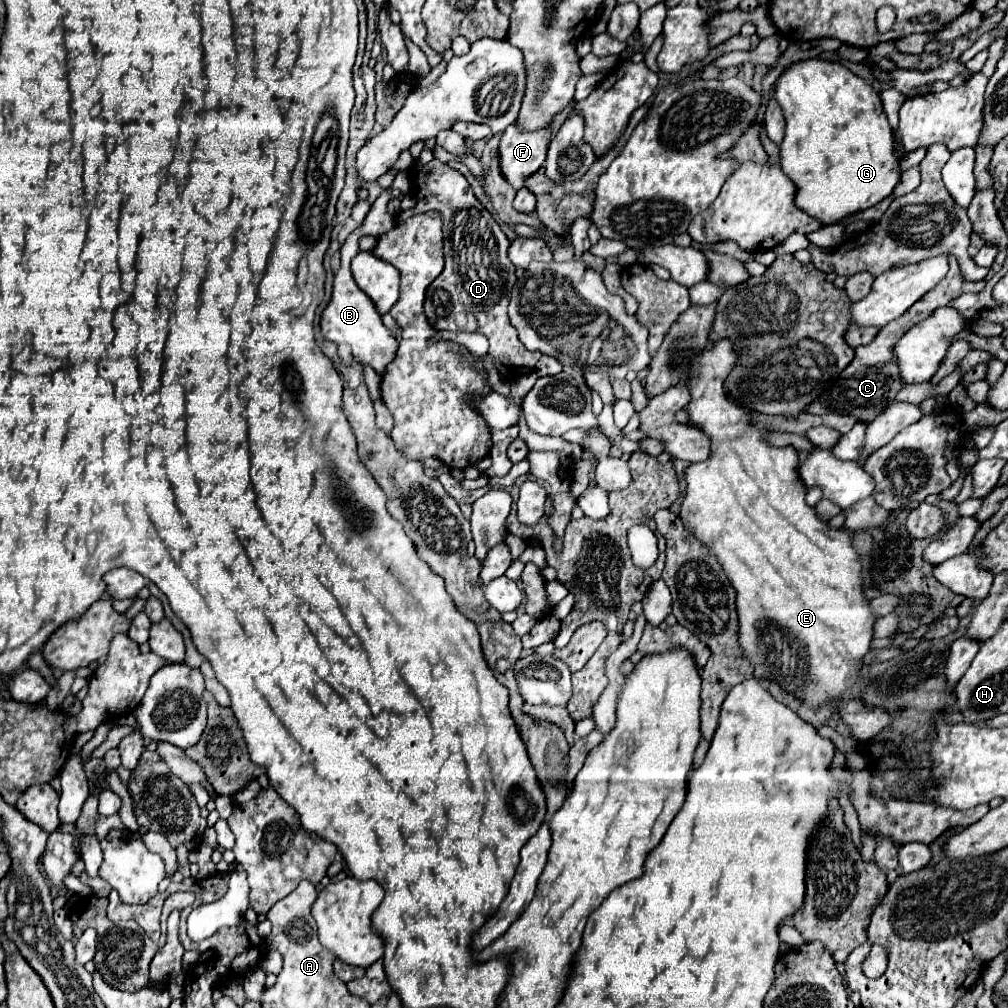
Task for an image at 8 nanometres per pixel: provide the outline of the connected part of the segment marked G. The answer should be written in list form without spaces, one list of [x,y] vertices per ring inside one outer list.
[[[805,59],[793,63],[775,81],[773,99],[781,103],[787,131],[779,145],[783,171],[795,181],[795,203],[823,225],[835,223],[855,211],[883,201],[899,183],[899,159],[893,155],[893,129],[883,113],[879,93],[845,65],[825,59]]]

